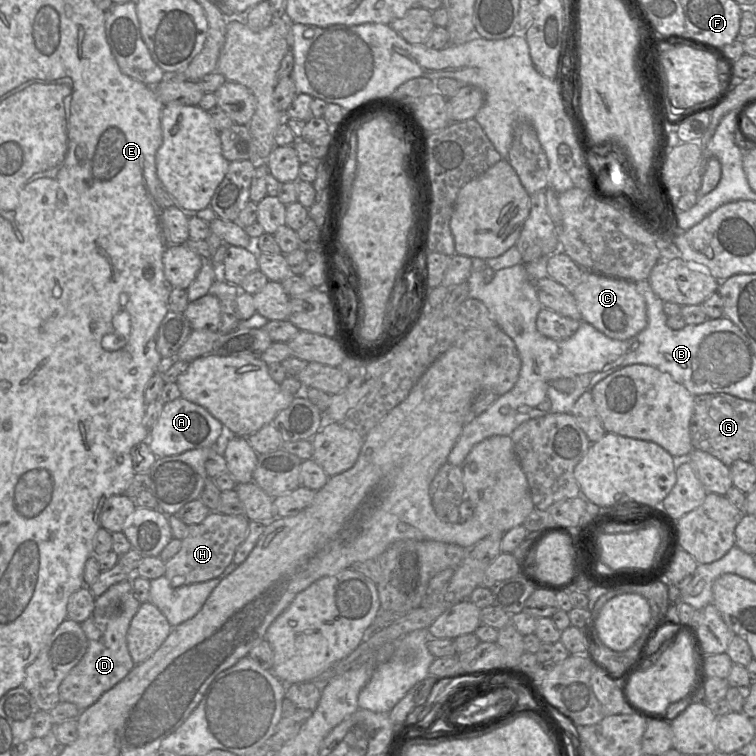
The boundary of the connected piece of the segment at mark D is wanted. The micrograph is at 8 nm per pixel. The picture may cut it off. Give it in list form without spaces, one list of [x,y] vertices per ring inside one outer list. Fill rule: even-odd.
[[[129,579],[112,585],[95,599],[93,612],[81,623],[88,640],[86,653],[61,682],[59,686],[60,701],[71,702],[80,710],[84,710],[94,704],[132,670],[135,663],[128,650],[127,632],[139,606],[140,602],[135,597]]]

